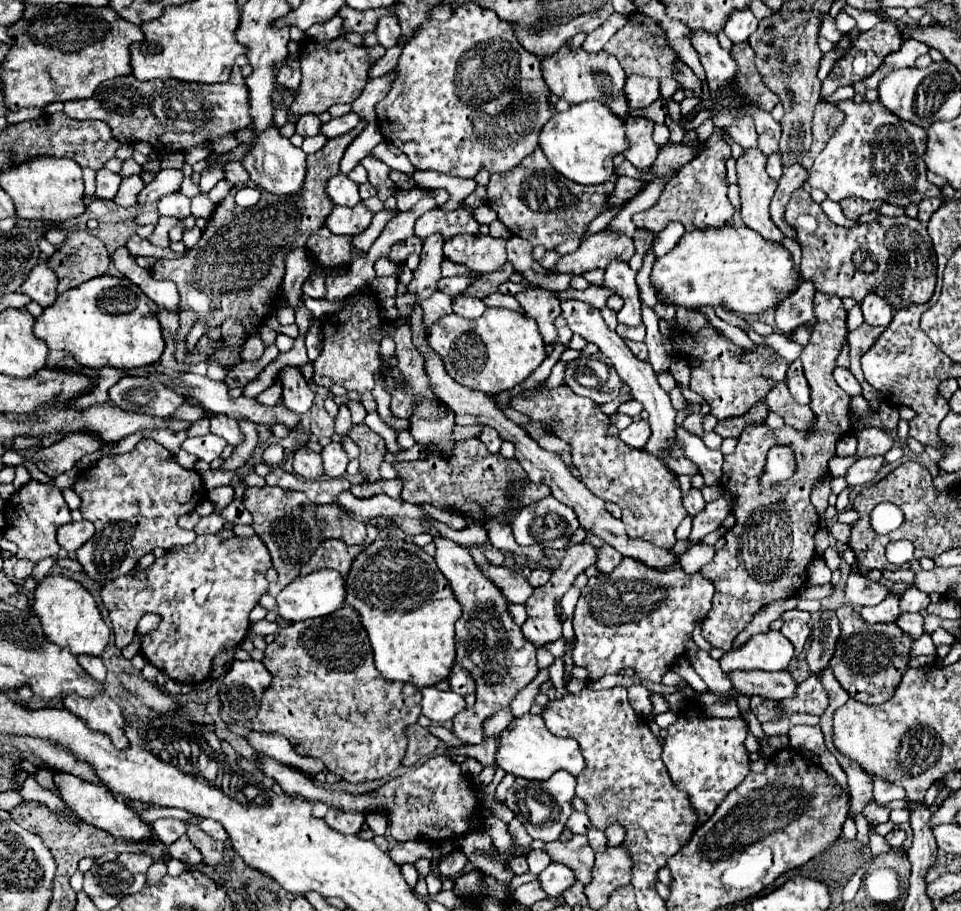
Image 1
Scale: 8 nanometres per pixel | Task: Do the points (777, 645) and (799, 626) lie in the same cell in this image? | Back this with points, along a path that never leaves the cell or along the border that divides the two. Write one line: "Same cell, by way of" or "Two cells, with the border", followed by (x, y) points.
Two cells, with the border (780, 631), (786, 638), (788, 638), (788, 640), (790, 640), (790, 642), (792, 642), (795, 650), (794, 656), (786, 671)

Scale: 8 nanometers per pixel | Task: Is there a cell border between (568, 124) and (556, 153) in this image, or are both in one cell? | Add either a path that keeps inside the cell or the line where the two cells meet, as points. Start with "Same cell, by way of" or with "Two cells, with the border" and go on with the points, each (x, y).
Same cell, by way of (560, 137)

